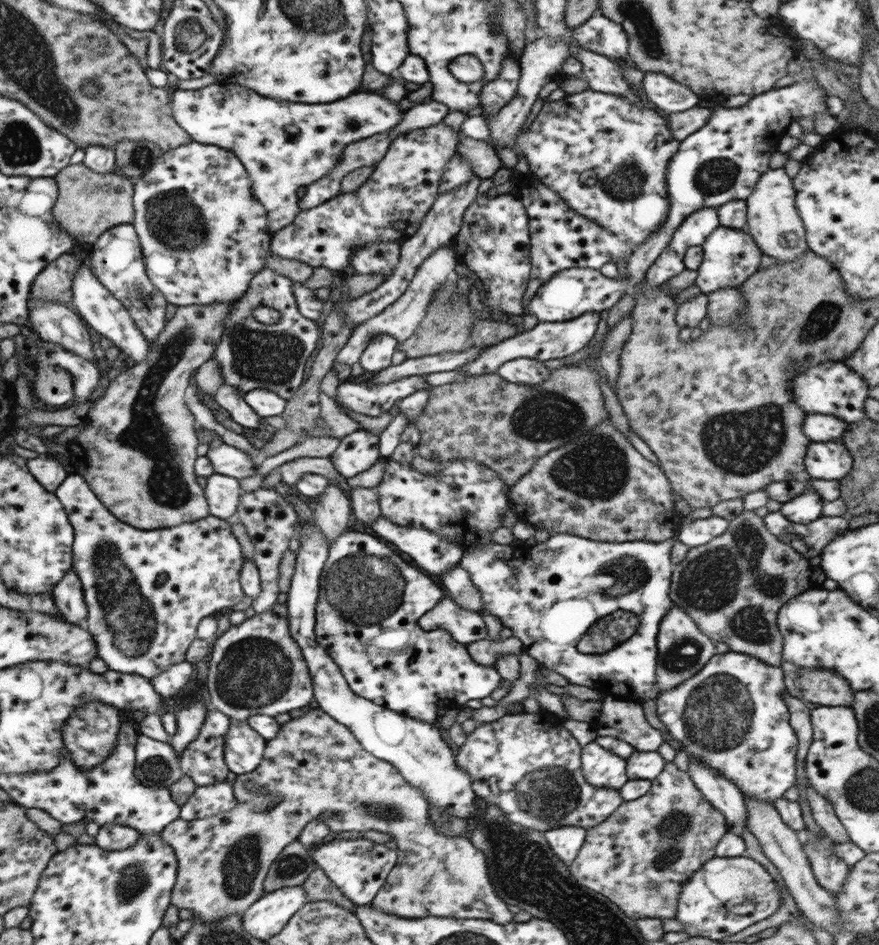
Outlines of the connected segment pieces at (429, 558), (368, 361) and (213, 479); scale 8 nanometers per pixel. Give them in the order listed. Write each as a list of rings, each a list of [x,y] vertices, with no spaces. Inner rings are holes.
[[[381,516],[372,524],[368,525],[369,529],[387,544],[394,545],[402,554],[408,554],[414,564],[422,568],[423,572],[427,572],[430,576],[442,576],[445,572],[459,565],[463,555],[462,546],[458,546],[455,542],[450,542],[447,538],[443,538],[439,534],[434,534],[425,528],[412,528],[411,526],[400,526],[394,524],[391,520]]]
[[[381,334],[372,338],[360,355],[359,363],[365,371],[374,374],[388,368],[392,355],[398,350],[399,343],[390,335]]]
[[[211,474],[205,487],[210,514],[224,520],[234,519],[240,503],[240,484],[236,477]]]

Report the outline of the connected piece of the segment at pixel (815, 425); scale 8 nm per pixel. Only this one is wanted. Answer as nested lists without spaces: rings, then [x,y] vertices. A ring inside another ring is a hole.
[[[810,413],[805,415],[802,428],[810,442],[836,442],[846,432],[847,425],[828,413]]]

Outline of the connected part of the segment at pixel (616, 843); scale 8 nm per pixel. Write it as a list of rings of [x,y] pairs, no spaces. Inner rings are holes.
[[[667,762],[660,776],[651,782],[652,788],[647,795],[624,801],[608,819],[598,826],[588,828],[581,850],[569,864],[569,871],[578,884],[602,893],[635,921],[644,918],[657,918],[662,921],[676,918],[676,908],[683,886],[705,862],[715,857],[716,845],[729,830],[722,812],[704,798],[690,776],[673,762]],[[636,864],[644,864],[644,868],[636,870]]]

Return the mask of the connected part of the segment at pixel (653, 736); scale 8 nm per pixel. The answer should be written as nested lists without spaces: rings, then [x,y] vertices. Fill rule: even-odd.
[[[605,697],[602,712],[592,726],[598,737],[612,736],[633,746],[636,751],[656,751],[664,744],[664,734],[652,728],[640,703]]]

